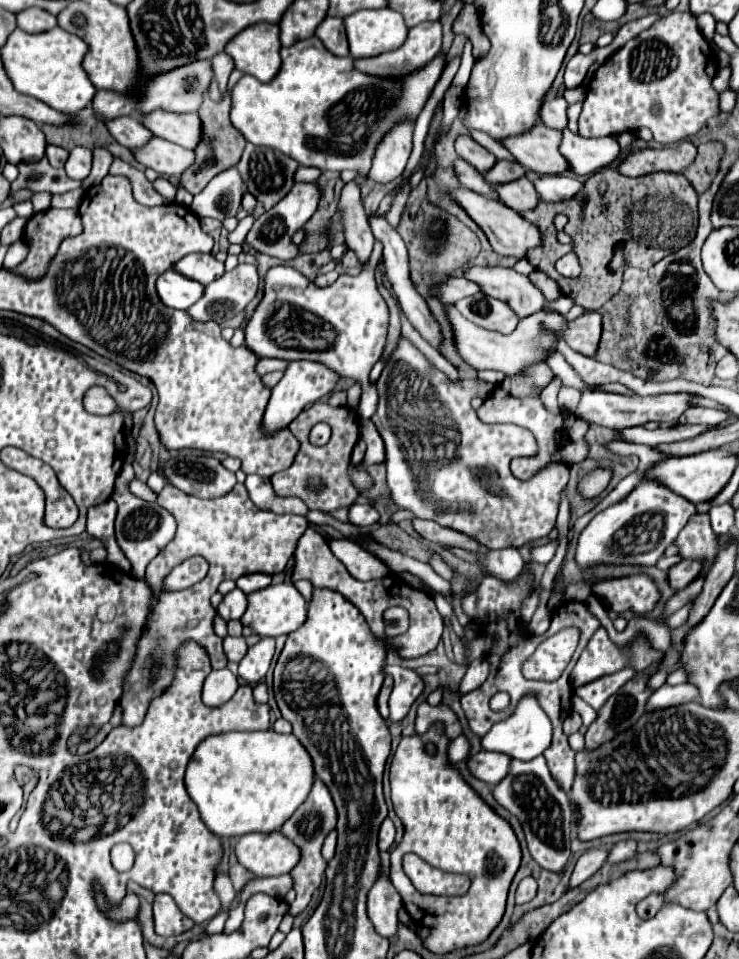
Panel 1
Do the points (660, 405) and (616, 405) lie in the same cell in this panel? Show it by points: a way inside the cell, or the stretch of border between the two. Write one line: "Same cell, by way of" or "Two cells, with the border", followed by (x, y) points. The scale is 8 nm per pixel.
Same cell, by way of (638, 406)

